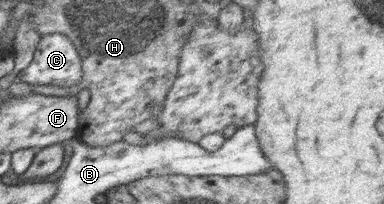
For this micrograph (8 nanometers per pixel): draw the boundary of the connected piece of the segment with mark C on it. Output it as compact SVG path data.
M62 33L36 37L35 52L29 66L18 73L17 80L31 85L75 85L83 79L80 52Z

